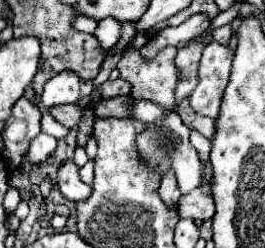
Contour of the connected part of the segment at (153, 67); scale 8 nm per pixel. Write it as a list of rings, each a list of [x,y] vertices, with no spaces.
[[[166,46],[160,50],[160,54],[154,60],[144,60],[138,50],[128,50],[124,58],[118,62],[120,78],[132,84],[132,94],[134,98],[150,100],[166,110],[174,108],[174,86],[176,86],[176,66],[172,66],[176,58],[176,46]]]

